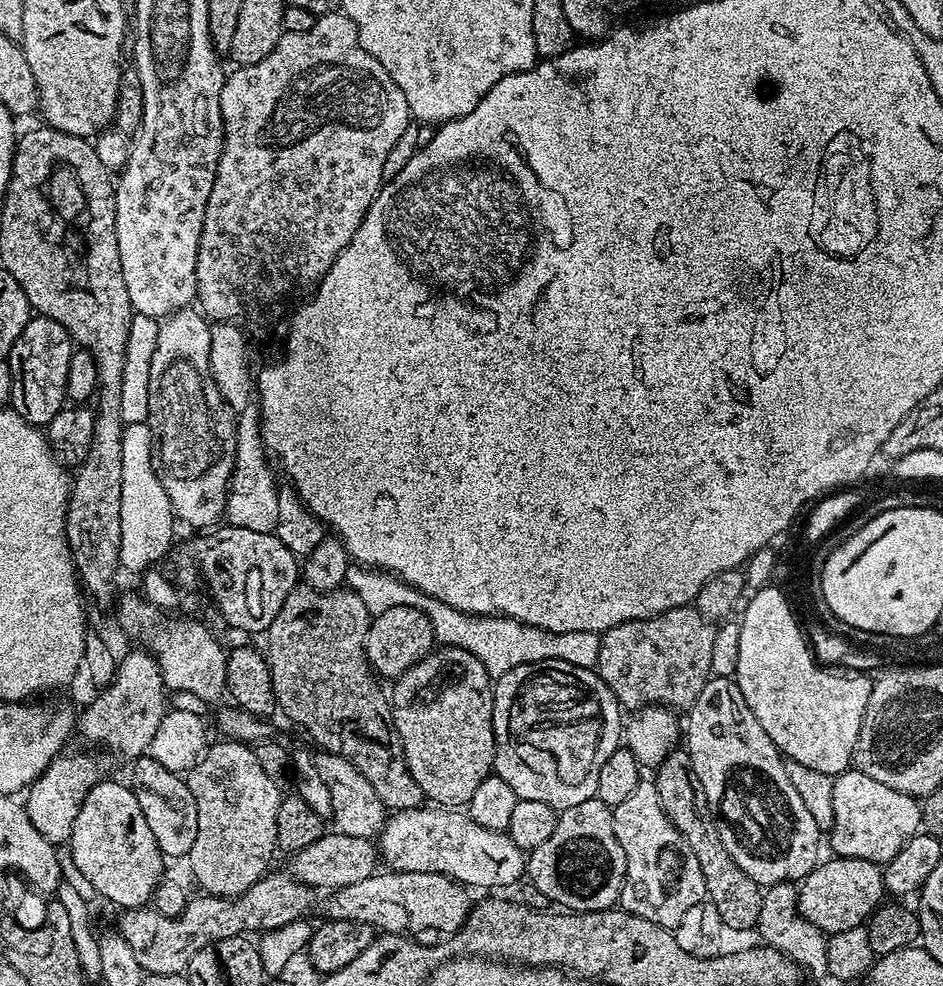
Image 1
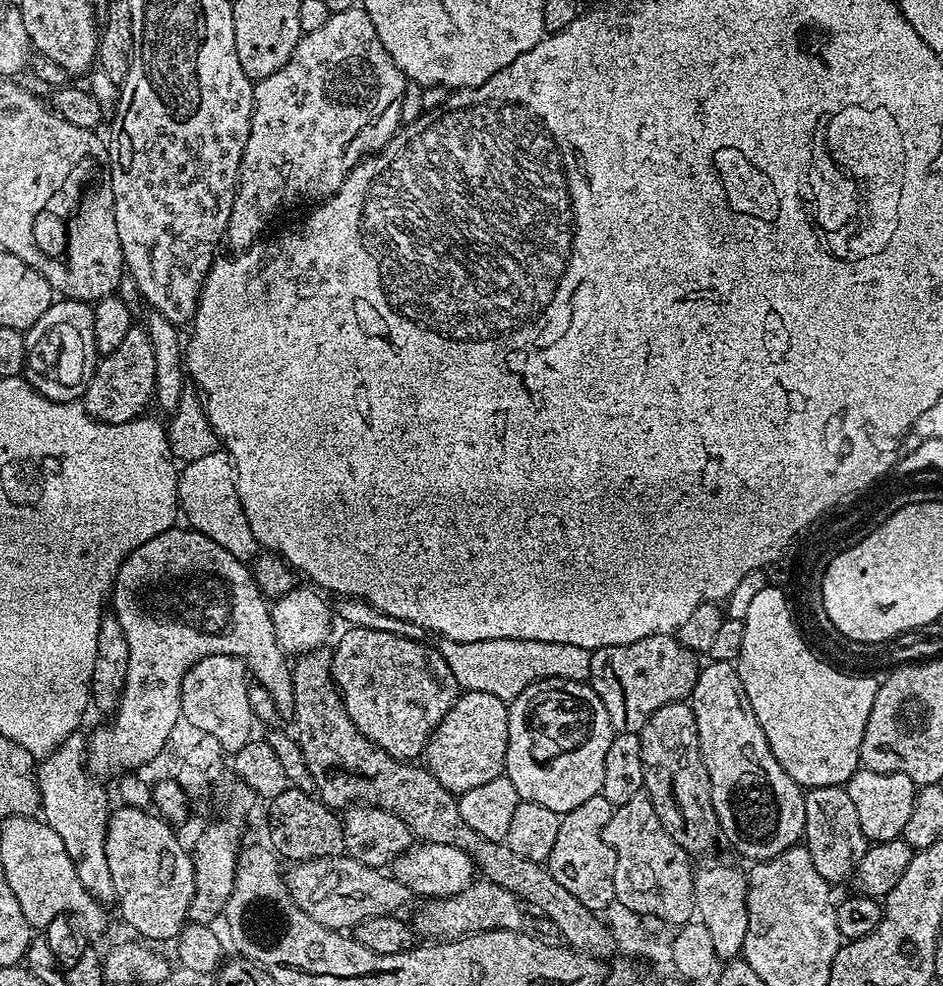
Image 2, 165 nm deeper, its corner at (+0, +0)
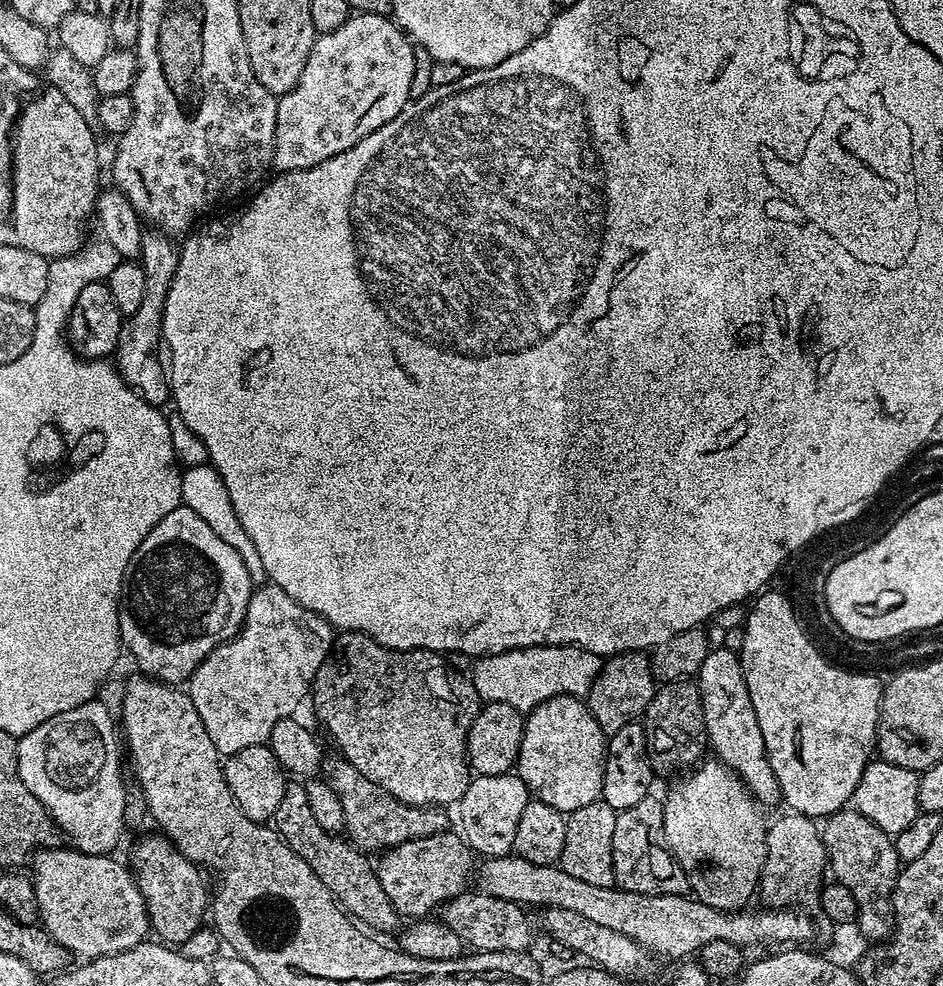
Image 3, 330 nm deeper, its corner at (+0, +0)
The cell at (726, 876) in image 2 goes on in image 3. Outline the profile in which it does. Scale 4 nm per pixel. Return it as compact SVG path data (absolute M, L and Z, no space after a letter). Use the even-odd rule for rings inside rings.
M715 758L697 763L694 770L681 775L664 801L664 842L672 856L682 866L688 887L695 899L720 912L734 912L745 907L751 896L757 895L763 863L766 862L766 820L756 809L753 793L739 776Z

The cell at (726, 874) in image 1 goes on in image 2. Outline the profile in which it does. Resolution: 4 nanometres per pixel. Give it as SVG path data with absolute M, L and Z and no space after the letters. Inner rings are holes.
M679 700L654 710L654 714L650 714L638 735L642 746L644 791L647 792L650 802L654 802L654 814L658 814L658 822L662 822L666 834L670 834L670 838L674 838L674 842L678 842L678 846L682 846L689 857L706 855L715 846L716 839L721 839L722 833L710 794L710 774L706 774L706 762L702 758L698 726L691 703Z

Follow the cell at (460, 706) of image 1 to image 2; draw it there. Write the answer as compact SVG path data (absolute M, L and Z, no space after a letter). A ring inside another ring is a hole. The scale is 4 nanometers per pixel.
M461 691L454 706L436 727L426 749L426 767L446 790L459 794L474 790L504 772L508 745L508 704L494 694Z

